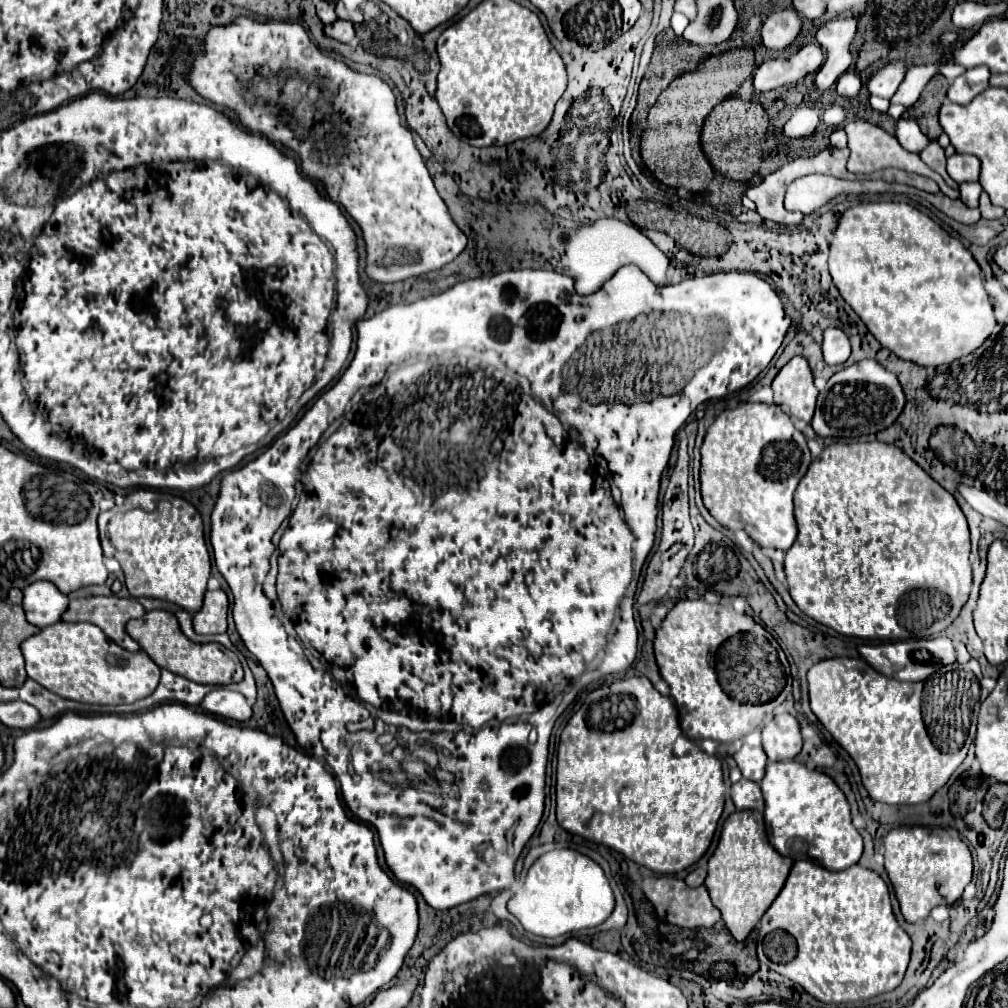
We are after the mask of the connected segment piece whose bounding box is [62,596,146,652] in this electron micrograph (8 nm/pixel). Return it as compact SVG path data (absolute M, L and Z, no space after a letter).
M88 596L70 600L68 610L62 620L66 622L92 622L104 630L104 634L114 640L118 646L138 652L140 644L132 640L126 632L126 622L132 618L142 618L144 608L136 598L118 598L118 596Z

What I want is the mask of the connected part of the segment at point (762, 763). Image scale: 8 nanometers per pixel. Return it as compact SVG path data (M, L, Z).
M744 744L736 754L734 754L734 760L742 772L744 778L748 776L764 776L766 772L766 752L764 748L752 748L748 744Z

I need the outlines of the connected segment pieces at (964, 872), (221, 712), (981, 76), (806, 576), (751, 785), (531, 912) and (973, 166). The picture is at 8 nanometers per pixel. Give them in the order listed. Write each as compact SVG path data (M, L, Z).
M900 826L884 838L886 872L894 886L902 914L908 922L928 918L930 908L954 904L972 880L972 856L968 846L948 828Z
M216 688L204 700L200 702L200 708L232 722L246 722L252 716L252 708L248 700L234 690L228 688Z
M976 66L966 70L948 88L948 100L956 104L968 104L974 96L978 96L988 88L988 78L990 78L990 72L986 66Z
M884 442L830 444L810 464L794 494L798 538L786 554L786 576L796 606L844 636L864 640L930 638L946 630L972 588L970 532L954 496L900 448Z
M740 780L736 784L732 784L732 802L736 806L736 810L746 810L746 808L752 808L752 810L758 810L762 812L764 810L764 798L762 798L762 792L760 792L760 784L752 782L752 780Z
M552 850L540 856L522 884L508 900L508 912L518 918L522 928L534 936L556 938L576 930L602 924L614 910L614 894L604 870L576 850Z
M954 154L948 158L948 176L958 182L978 182L980 178L980 162L976 160L976 156L962 156L962 154Z

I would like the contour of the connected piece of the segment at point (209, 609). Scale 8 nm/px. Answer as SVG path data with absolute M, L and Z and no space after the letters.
M224 590L206 592L204 606L194 614L194 632L196 634L222 634L226 632L226 612L228 598Z

